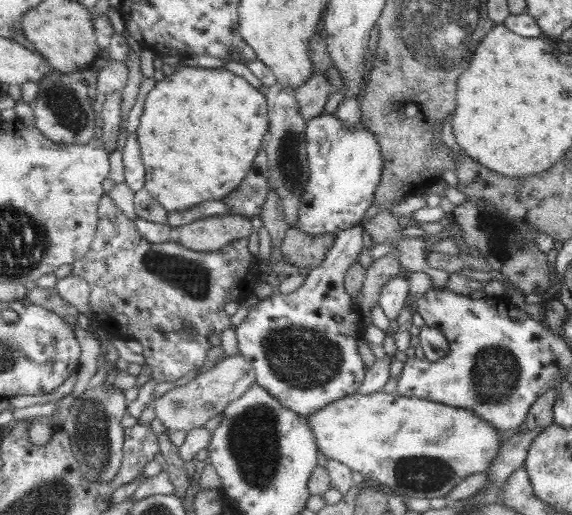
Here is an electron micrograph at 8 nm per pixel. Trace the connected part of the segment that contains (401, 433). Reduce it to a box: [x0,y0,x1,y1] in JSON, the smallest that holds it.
[305,391,502,499]

